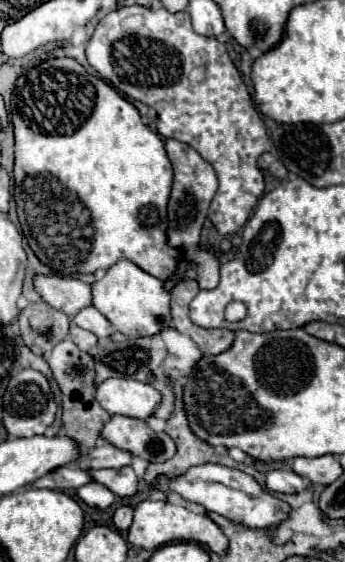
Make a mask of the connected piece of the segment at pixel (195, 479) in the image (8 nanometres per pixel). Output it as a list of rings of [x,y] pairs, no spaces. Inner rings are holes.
[[[220,463],[196,465],[196,467],[188,469],[188,473],[180,475],[180,477],[172,477],[172,479],[156,477],[154,487],[158,491],[162,491],[164,495],[178,493],[188,503],[202,505],[206,509],[206,513],[218,513],[230,521],[244,521],[244,525],[252,525],[252,529],[264,529],[264,525],[272,525],[272,527],[280,525],[292,513],[288,503],[284,503],[278,497],[264,491],[252,475],[246,475],[238,469],[224,467]]]

